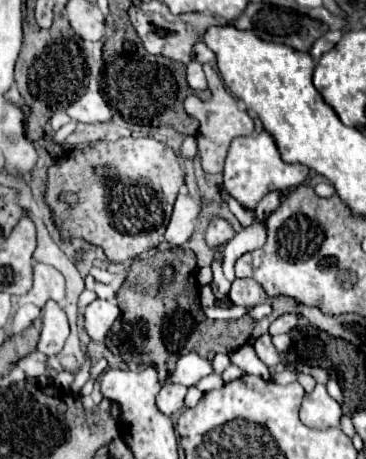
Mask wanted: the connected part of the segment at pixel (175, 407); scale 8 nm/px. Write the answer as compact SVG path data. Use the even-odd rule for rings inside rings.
M175 383L163 385L161 395L157 395L159 411L165 413L165 415L173 415L173 413L181 411L185 393L187 393L187 387L183 387L183 385L175 385Z

